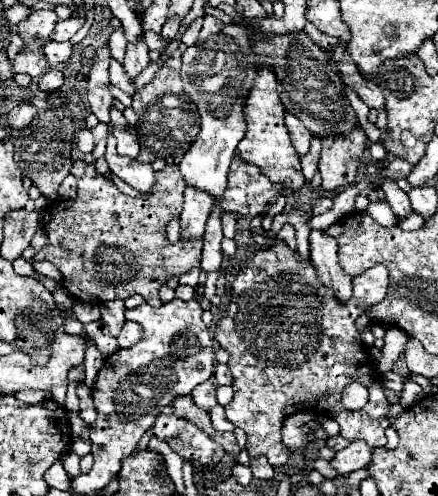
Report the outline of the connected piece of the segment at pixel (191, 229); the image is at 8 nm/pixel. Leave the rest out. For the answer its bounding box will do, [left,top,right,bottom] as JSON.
[181,190,213,240]

